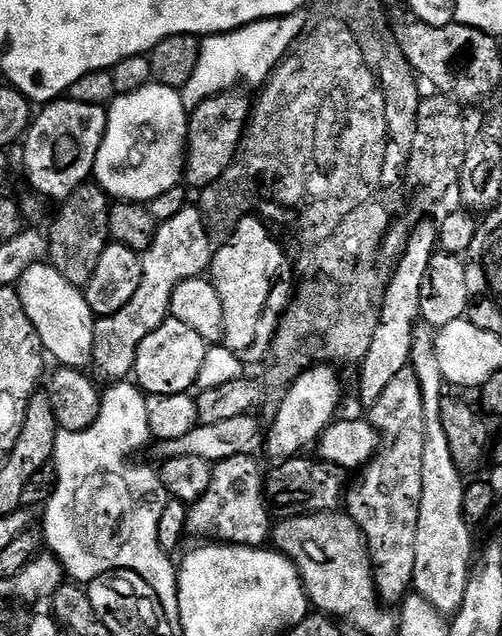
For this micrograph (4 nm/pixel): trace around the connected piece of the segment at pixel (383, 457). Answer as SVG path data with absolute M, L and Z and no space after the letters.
M407 368L394 377L382 392L381 398L370 409L370 421L385 439L392 443L385 445L373 460L363 467L364 475L356 487L346 494L346 512L360 525L372 555L375 567L376 589L381 599L403 599L413 585L415 568L415 538L418 536L419 506L422 500L422 460L426 447L424 432L423 392L419 378L412 368Z

